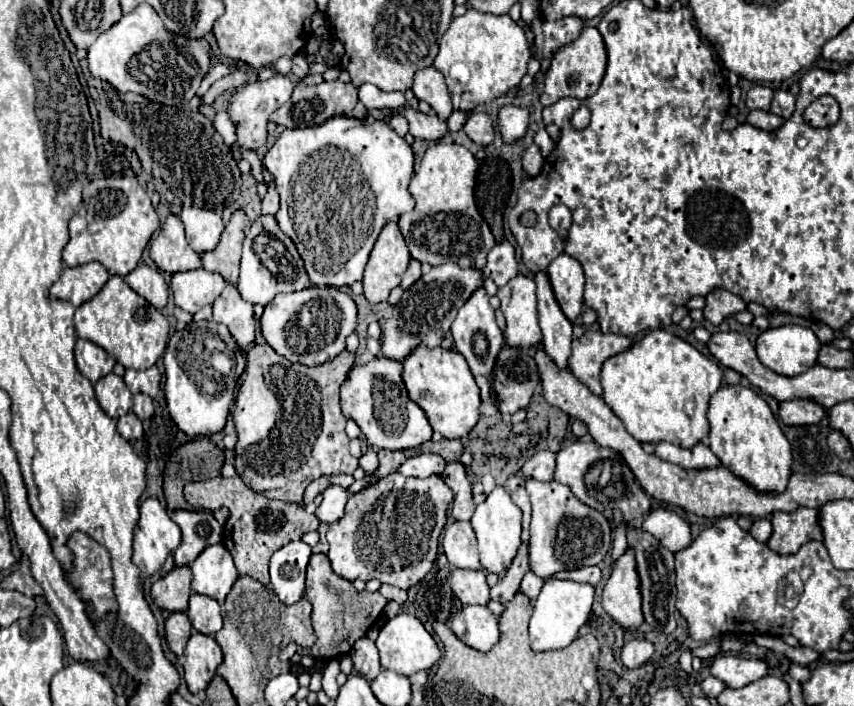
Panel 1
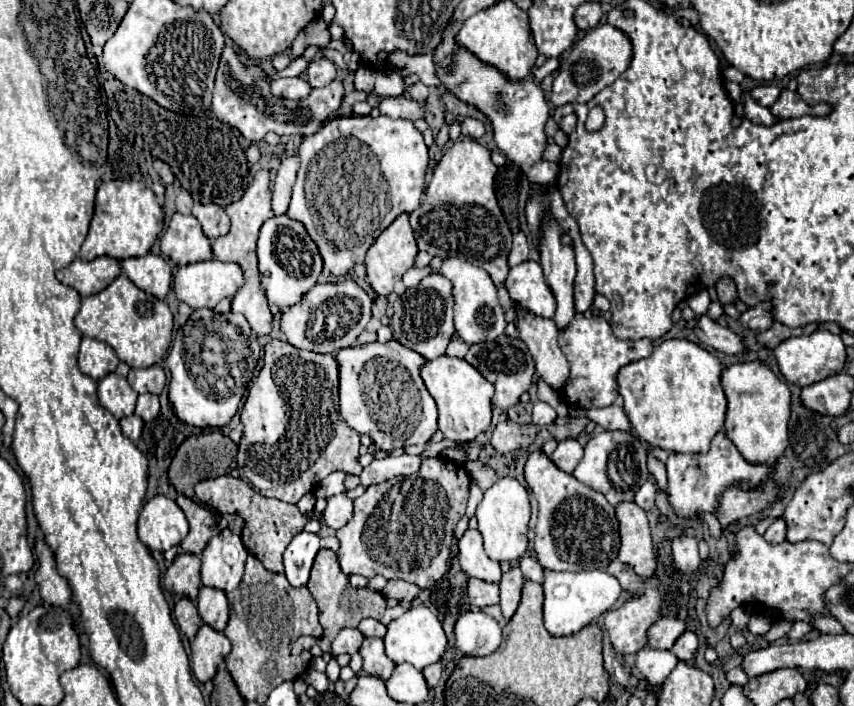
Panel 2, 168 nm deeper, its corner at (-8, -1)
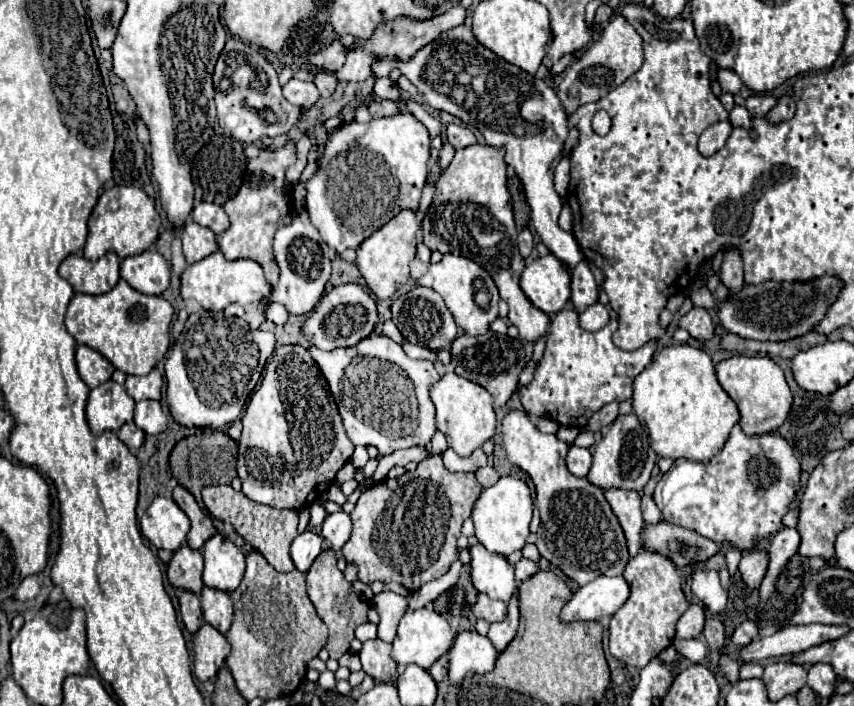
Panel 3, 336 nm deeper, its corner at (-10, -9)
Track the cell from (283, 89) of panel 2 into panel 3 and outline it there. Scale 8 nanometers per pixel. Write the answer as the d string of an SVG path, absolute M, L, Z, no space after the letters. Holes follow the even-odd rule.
M289 80L283 86L283 96L287 102L301 106L301 108L311 108L319 100L319 92L313 82L301 82L301 80Z

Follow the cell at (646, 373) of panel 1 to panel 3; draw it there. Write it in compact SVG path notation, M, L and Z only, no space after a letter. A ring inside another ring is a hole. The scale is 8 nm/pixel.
M669 346L633 380L633 412L647 426L651 448L665 458L709 462L725 444L739 412L715 376L711 358L693 346Z

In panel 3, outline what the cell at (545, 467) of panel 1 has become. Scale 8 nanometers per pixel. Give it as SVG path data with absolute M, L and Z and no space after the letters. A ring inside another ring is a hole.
M573 444L567 452L565 462L567 462L567 468L573 476L583 478L583 476L587 476L589 468L591 468L591 452L587 448L579 448Z

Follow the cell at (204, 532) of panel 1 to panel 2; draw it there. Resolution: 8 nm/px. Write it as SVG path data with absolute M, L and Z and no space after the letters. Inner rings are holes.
M177 494L177 504L189 520L189 534L183 538L181 550L189 554L201 554L209 538L217 532L223 532L227 528L227 522L221 514L195 504L183 494Z

